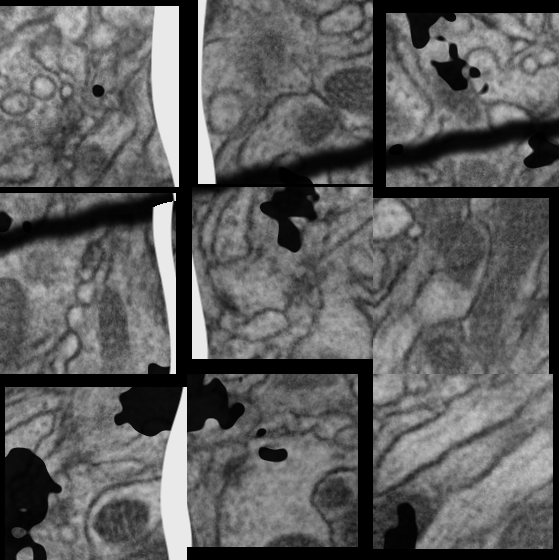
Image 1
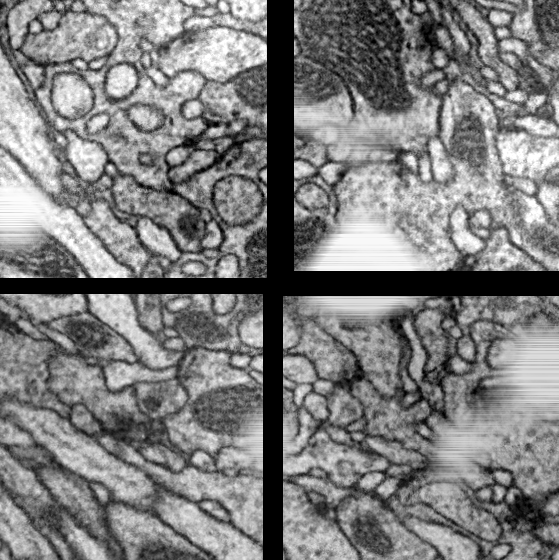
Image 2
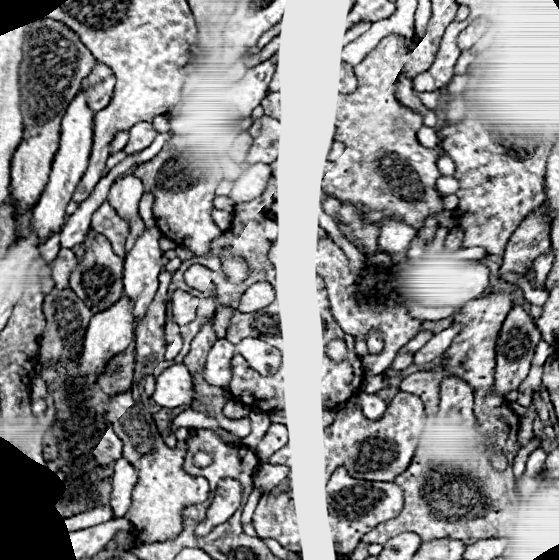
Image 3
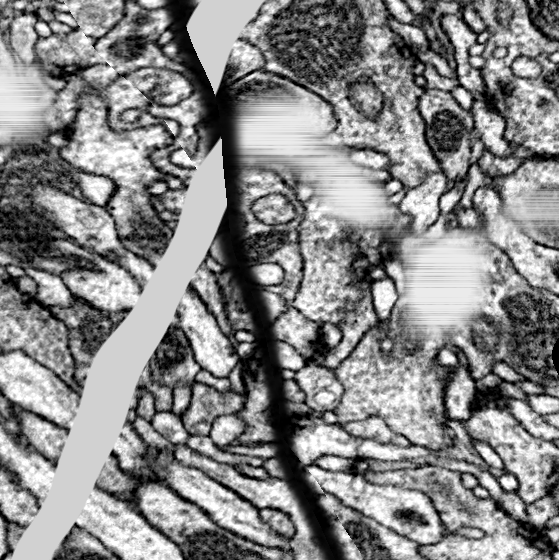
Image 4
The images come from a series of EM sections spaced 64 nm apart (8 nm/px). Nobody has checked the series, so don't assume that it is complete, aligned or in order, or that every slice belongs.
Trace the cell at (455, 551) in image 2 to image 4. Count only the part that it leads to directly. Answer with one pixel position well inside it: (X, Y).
(408, 511)

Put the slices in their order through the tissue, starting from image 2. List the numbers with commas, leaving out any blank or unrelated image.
2, 4, 3, 1

